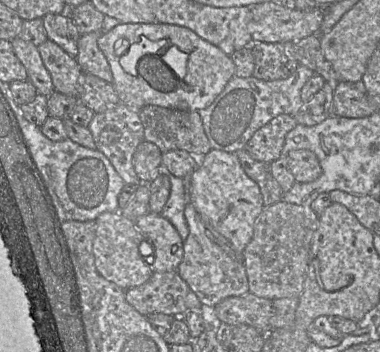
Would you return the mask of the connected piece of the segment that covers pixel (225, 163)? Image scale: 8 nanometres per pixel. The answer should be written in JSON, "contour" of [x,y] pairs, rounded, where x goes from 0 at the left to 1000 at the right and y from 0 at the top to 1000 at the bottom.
{"contour":[[[555,423],[521,452],[521,472],[503,494],[495,571],[626,716],[639,716],[663,679],[668,642],[695,594],[679,523],[645,491],[621,438],[574,423]]]}

